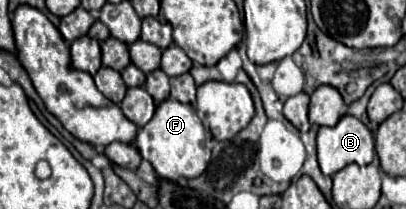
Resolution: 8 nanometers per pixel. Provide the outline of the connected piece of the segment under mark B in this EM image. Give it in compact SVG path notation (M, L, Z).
M345 115L335 127L319 129L317 153L321 171L325 175L335 175L349 163L369 165L375 157L375 143L367 125Z

